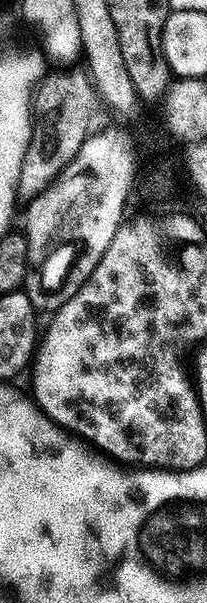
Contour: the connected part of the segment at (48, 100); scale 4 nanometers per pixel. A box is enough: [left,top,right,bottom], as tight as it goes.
[18,66,100,198]

